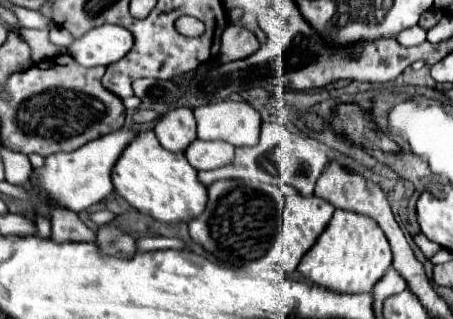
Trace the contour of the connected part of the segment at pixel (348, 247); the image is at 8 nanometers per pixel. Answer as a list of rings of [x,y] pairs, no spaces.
[[[335,210],[325,232],[317,238],[315,246],[301,258],[297,272],[305,280],[331,292],[363,294],[373,290],[373,286],[383,278],[389,266],[391,248],[381,228],[377,228],[377,224],[371,218],[365,218],[361,214]]]

